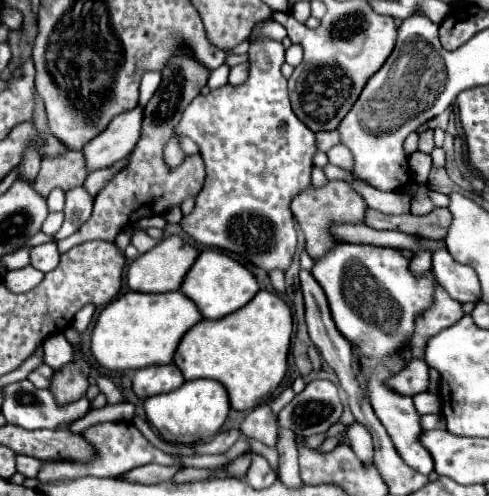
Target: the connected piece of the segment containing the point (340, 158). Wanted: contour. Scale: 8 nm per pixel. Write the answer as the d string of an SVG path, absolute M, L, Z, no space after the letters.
M336 145L328 151L328 159L332 165L338 165L342 169L352 169L354 167L354 159L352 159L352 151L348 151L348 147L344 145Z

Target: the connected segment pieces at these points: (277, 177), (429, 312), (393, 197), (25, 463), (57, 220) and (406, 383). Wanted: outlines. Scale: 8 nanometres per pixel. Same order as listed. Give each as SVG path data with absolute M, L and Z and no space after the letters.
M256 39L254 43L250 43L250 57L254 57L254 61L246 83L238 87L224 85L206 95L198 95L186 107L180 123L176 125L168 141L168 165L174 169L183 159L183 152L178 144L178 138L181 136L190 137L198 145L200 155L206 163L204 187L196 197L192 213L182 219L182 229L186 235L190 235L194 241L202 245L234 253L236 257L246 259L246 263L252 263L264 269L266 273L274 269L286 271L292 263L292 257L296 253L296 243L298 243L290 203L298 193L310 187L314 155L318 151L316 133L310 131L294 115L290 107L286 77L280 73L280 67L284 63L282 43L272 39Z
M436 283L432 307L426 309L424 313L420 313L414 323L414 335L412 335L414 355L424 355L428 339L434 337L436 333L440 333L442 329L454 325L462 315L464 315L462 303L454 301L446 293L446 289L440 283Z
M348 182L362 195L368 207L388 215L400 215L410 211L410 197L399 192L382 192L365 183Z
M18 455L16 469L18 469L18 473L26 475L28 479L34 479L34 477L38 477L38 473L42 469L42 461L36 457L30 457L30 455Z
M54 211L54 213L50 213L50 215L46 217L44 225L42 225L42 231L44 231L46 235L54 235L54 233L60 229L62 219L64 219L64 213L62 213L62 211Z
M414 357L400 373L388 377L384 383L390 391L398 395L412 397L416 393L422 393L428 387L428 365L424 359Z

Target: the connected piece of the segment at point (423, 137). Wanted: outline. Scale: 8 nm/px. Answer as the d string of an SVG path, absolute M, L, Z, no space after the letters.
M426 129L420 133L420 139L418 139L418 151L422 153L430 153L434 149L434 131L432 129Z

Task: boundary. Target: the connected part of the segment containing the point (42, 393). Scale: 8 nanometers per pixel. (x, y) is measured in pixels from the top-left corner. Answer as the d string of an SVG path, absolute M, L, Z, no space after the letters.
M28 379L20 381L20 383L12 383L4 387L4 407L2 407L2 415L8 419L8 423L24 427L24 429L58 429L60 425L68 425L74 423L78 419L82 419L90 409L88 399L78 399L74 403L68 405L60 405L50 389L36 389Z

